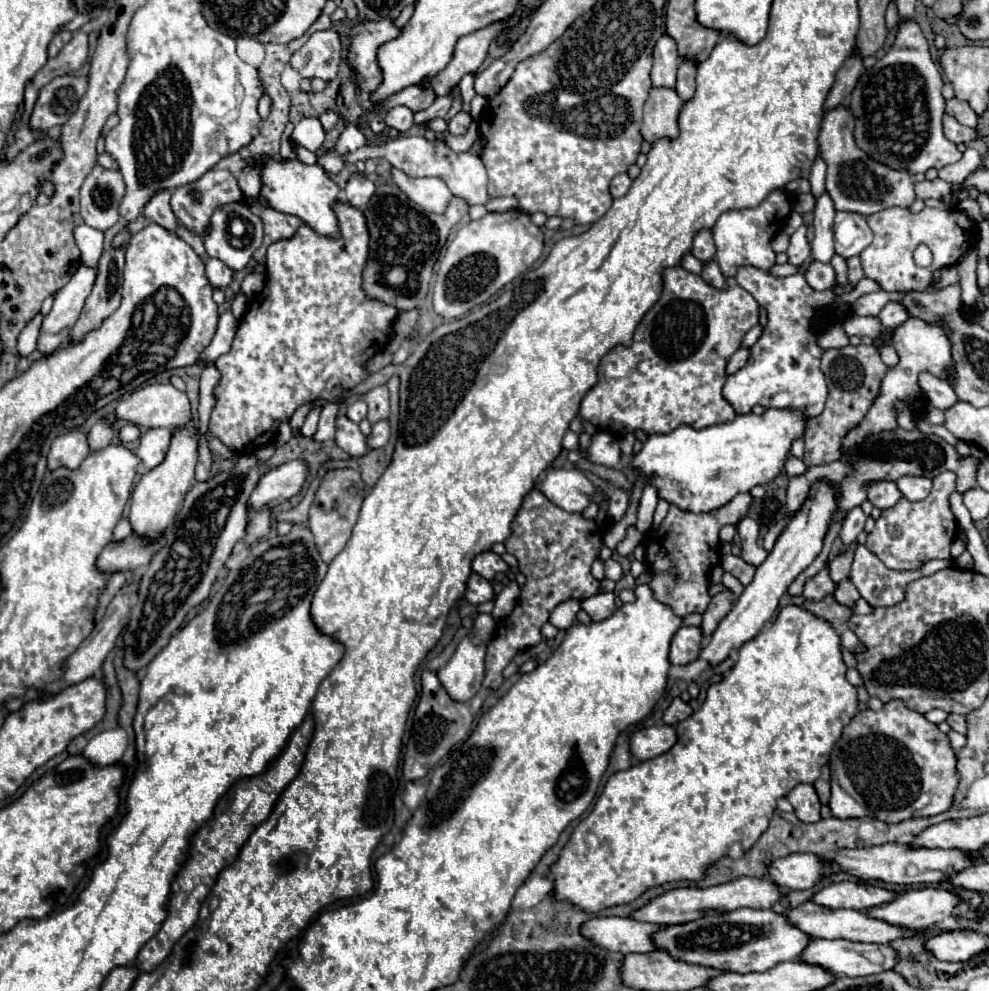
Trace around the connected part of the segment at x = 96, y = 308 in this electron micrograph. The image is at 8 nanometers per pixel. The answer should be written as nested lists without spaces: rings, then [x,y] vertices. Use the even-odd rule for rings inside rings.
[[[124,248],[104,250],[98,262],[98,278],[94,282],[94,290],[86,298],[82,314],[72,330],[70,336],[72,342],[82,340],[86,332],[98,328],[100,322],[118,308],[122,290],[122,272],[124,272]]]

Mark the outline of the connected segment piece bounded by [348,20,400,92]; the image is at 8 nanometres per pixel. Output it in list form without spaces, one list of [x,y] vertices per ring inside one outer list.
[[[364,20],[352,30],[348,60],[354,72],[362,76],[364,92],[372,92],[380,84],[380,68],[376,60],[378,46],[396,38],[398,34],[400,34],[400,28],[396,28],[392,20],[380,20],[380,22]]]

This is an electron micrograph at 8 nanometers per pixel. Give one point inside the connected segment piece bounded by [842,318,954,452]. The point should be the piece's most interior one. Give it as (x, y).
(920, 345)

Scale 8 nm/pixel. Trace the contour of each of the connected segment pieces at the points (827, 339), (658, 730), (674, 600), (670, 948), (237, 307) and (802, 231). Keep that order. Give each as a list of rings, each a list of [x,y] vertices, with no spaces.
[[[832,326],[830,330],[826,330],[822,336],[820,336],[820,346],[824,350],[830,350],[830,348],[844,348],[848,344],[848,336],[844,332],[842,326]]]
[[[650,726],[638,730],[630,740],[630,752],[638,760],[650,760],[668,752],[676,742],[672,726]]]
[[[738,494],[726,506],[706,514],[686,512],[674,504],[670,506],[668,516],[660,524],[660,528],[650,530],[644,538],[646,564],[652,572],[652,580],[648,582],[648,586],[650,590],[654,590],[654,598],[658,598],[658,602],[666,602],[666,606],[670,606],[676,616],[686,616],[692,612],[702,614],[706,610],[710,602],[710,572],[720,564],[720,528],[724,524],[736,526],[746,516],[750,504],[750,494]]]
[[[740,908],[720,916],[714,914],[694,922],[666,926],[654,934],[654,942],[672,958],[724,972],[748,974],[766,972],[780,962],[796,960],[798,954],[802,954],[802,950],[806,948],[806,942],[810,942],[810,936],[802,934],[798,926],[790,926],[790,922],[782,918],[782,912]]]
[[[238,293],[234,298],[231,306],[233,314],[237,319],[242,319],[248,309],[248,299],[243,293]]]
[[[800,226],[792,236],[790,236],[790,248],[788,248],[788,258],[790,258],[790,264],[794,266],[800,266],[804,260],[808,260],[812,256],[812,250],[810,250],[810,242],[806,238],[806,226]]]

